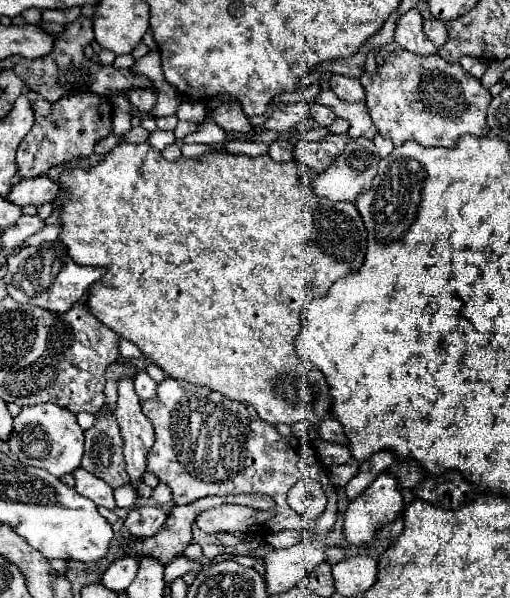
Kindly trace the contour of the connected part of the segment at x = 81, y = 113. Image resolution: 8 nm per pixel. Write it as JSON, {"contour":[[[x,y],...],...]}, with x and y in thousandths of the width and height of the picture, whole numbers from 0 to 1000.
{"contour":[[[63,151],[53,152],[49,159],[67,184],[67,211],[47,227],[31,254],[35,294],[43,298],[71,298],[71,294],[90,291],[90,284],[122,271],[133,271],[145,264],[173,264],[184,254],[188,237],[212,227],[220,217],[216,214],[220,211],[220,177],[212,174],[208,161],[133,157],[110,174],[98,174]]]}

